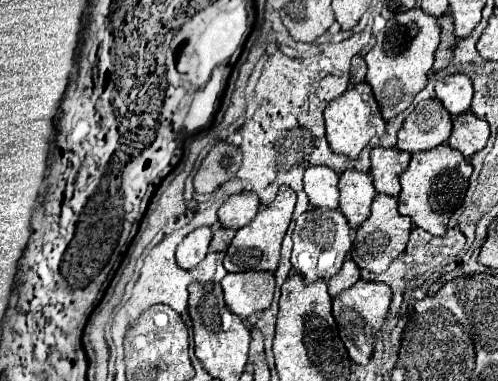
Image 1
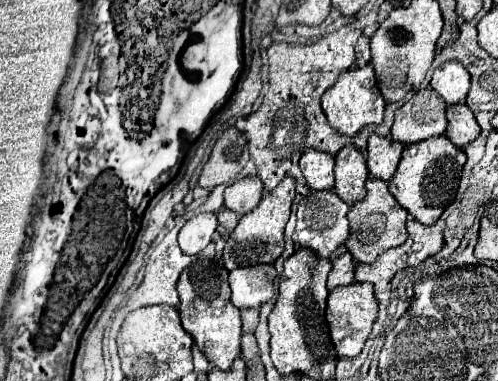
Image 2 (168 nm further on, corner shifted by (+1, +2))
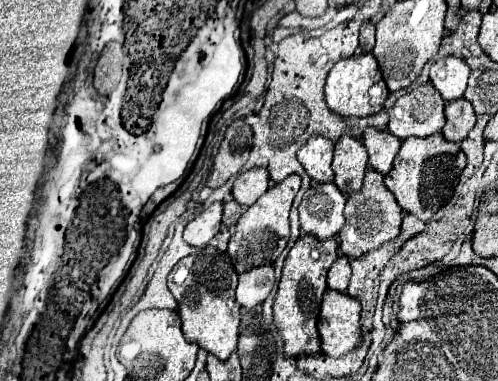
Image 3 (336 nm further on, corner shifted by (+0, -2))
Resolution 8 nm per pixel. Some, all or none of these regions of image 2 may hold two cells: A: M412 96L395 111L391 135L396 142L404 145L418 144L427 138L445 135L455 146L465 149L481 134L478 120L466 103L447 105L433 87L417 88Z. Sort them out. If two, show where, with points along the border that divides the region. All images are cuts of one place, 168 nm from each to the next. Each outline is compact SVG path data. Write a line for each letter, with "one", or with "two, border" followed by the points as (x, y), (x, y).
A: two, border (448, 105), (445, 111), (447, 125), (444, 134)

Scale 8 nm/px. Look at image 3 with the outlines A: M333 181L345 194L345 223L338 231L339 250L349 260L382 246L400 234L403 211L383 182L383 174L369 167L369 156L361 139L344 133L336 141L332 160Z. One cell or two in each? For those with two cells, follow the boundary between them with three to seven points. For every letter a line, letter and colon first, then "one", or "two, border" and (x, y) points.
A: two, border (368, 166), (363, 175), (360, 188), (346, 196)

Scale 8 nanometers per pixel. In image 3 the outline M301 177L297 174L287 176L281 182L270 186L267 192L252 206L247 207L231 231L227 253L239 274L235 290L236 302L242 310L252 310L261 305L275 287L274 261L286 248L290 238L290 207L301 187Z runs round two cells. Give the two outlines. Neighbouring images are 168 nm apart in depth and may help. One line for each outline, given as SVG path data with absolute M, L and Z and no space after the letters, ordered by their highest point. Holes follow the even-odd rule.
M297 174L287 176L281 182L270 186L267 192L252 206L247 207L231 231L227 253L234 263L237 274L257 268L260 265L273 265L286 248L290 238L290 207L301 187L301 177Z
M260 265L239 275L235 297L242 310L252 310L266 300L275 287L274 273L272 265Z

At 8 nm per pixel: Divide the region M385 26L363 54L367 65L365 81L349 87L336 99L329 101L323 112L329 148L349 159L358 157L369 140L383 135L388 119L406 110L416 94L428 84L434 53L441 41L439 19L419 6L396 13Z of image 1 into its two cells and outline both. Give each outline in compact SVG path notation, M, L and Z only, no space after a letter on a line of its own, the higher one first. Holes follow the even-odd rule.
M419 6L396 13L375 36L372 46L363 54L367 65L365 82L370 84L384 121L406 110L416 94L428 84L434 53L440 44L439 19L424 12Z
M365 81L349 87L336 99L329 101L324 109L323 119L329 148L349 159L358 157L368 141L383 135L387 128L387 121L384 121L372 88Z

